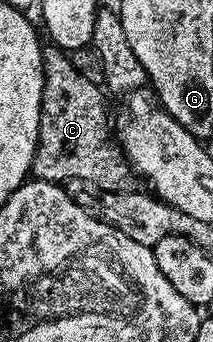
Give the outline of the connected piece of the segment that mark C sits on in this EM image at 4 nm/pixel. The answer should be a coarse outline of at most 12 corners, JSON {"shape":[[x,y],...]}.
{"shape":[[43,50],[37,180],[133,192],[104,89]]}

